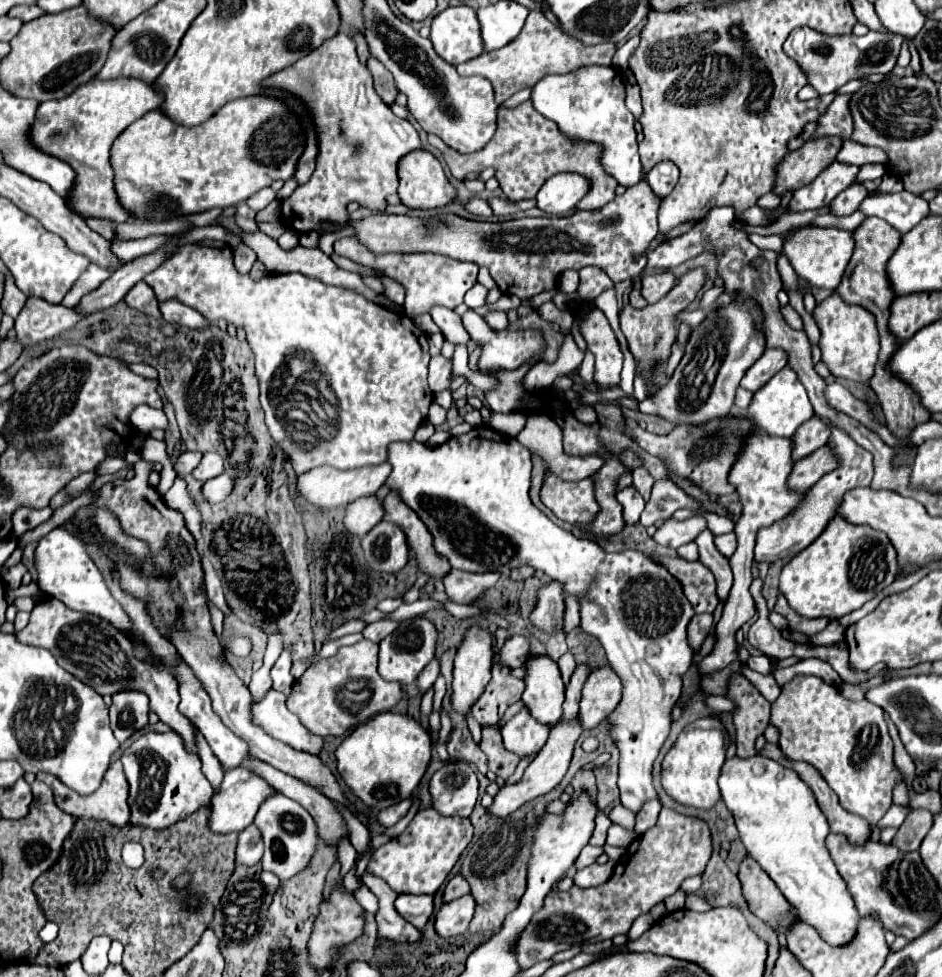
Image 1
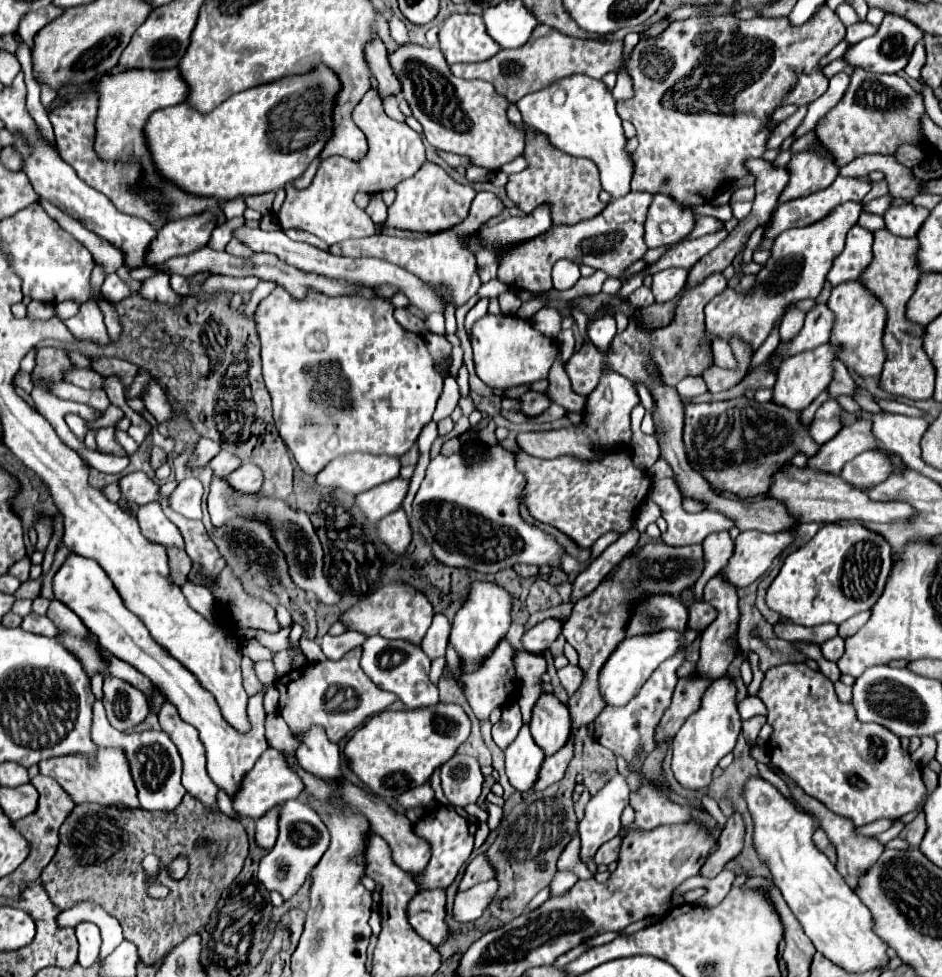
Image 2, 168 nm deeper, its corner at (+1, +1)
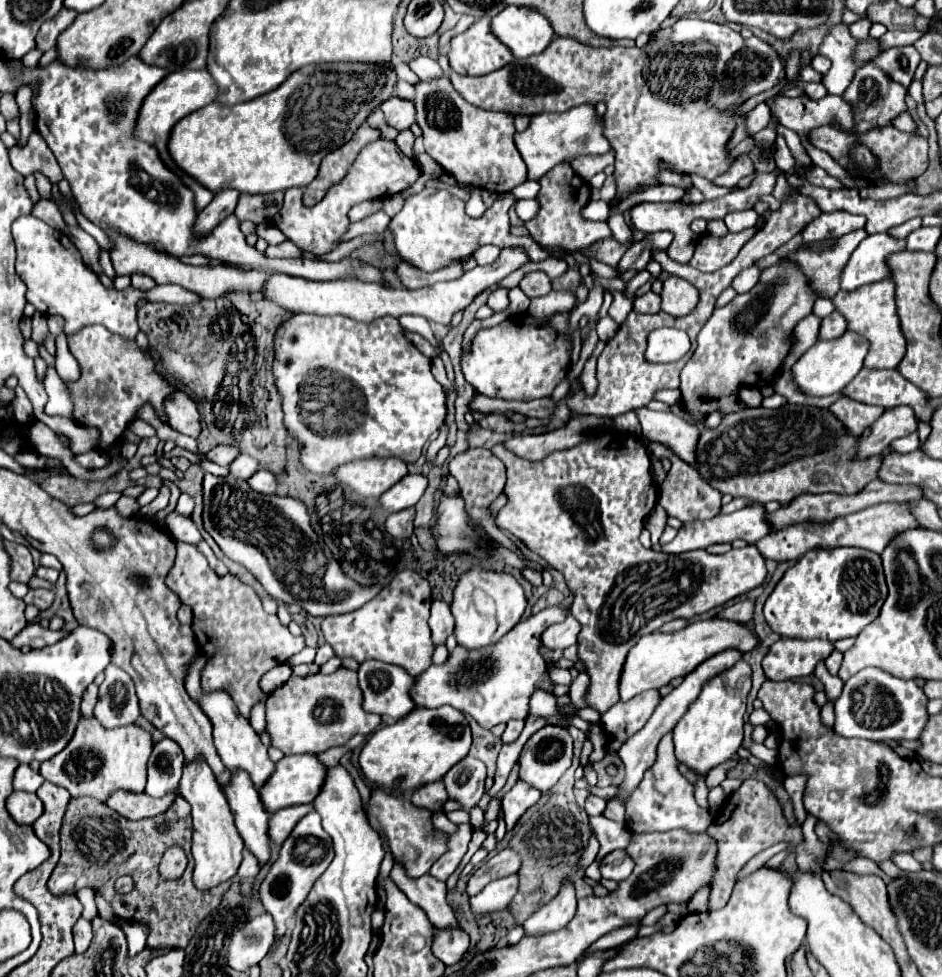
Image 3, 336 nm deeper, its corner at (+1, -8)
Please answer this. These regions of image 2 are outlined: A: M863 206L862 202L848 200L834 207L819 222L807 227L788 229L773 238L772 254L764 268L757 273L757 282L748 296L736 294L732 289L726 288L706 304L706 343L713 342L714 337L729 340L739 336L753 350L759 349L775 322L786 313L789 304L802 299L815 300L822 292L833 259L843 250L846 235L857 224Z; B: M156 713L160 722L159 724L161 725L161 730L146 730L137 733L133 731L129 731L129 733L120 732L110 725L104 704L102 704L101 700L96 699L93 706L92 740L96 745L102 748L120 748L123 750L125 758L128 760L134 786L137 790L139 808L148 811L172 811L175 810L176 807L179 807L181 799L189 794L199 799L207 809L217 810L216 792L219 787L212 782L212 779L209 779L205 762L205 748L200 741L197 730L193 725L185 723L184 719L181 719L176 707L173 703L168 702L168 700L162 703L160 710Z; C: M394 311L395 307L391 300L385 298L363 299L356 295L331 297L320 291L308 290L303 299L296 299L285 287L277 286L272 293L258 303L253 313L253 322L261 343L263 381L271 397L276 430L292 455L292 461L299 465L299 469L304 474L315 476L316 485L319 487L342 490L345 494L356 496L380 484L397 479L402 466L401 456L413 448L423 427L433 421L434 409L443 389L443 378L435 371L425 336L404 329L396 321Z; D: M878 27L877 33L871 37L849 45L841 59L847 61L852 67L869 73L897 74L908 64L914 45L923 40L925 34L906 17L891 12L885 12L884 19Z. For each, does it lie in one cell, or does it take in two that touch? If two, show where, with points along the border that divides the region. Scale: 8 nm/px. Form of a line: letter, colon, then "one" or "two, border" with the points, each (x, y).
A: one
B: two, border (161, 730), (177, 748), (182, 761), (180, 782), (187, 793)
C: two, border (399, 459), (388, 455), (369, 453), (344, 454), (332, 458), (314, 475)
D: one

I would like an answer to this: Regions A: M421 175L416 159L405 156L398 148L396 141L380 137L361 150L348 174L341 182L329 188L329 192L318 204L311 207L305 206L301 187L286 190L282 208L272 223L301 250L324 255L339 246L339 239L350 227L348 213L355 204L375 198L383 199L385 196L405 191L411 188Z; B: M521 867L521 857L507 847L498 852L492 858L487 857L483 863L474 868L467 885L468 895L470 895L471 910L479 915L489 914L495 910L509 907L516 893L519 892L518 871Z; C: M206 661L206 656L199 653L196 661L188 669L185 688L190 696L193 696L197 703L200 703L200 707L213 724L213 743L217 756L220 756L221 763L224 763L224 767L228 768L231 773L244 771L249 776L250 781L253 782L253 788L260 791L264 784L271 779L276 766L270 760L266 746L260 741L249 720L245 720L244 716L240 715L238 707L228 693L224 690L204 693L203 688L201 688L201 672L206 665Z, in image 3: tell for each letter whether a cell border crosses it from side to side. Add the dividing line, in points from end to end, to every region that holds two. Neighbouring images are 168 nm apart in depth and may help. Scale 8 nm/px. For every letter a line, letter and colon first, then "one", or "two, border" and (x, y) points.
A: one
B: two, border (517, 873), (510, 873), (494, 879), (471, 897)
C: one

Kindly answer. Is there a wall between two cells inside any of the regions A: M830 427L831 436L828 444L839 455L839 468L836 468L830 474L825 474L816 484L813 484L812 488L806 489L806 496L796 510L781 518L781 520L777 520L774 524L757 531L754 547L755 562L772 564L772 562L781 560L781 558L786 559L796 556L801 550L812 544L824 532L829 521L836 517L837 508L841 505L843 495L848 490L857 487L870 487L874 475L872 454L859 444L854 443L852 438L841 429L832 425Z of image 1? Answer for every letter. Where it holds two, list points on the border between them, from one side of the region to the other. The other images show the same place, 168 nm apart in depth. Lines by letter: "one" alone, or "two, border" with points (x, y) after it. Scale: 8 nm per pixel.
A: one

